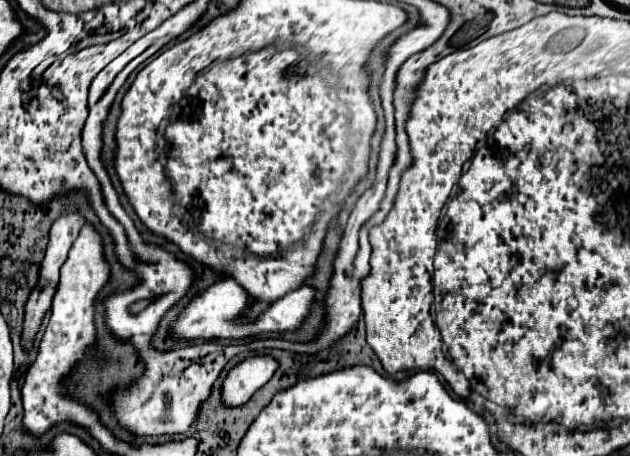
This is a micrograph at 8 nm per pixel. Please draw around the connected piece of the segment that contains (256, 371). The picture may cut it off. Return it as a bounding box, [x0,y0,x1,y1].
[220,355,278,407]

